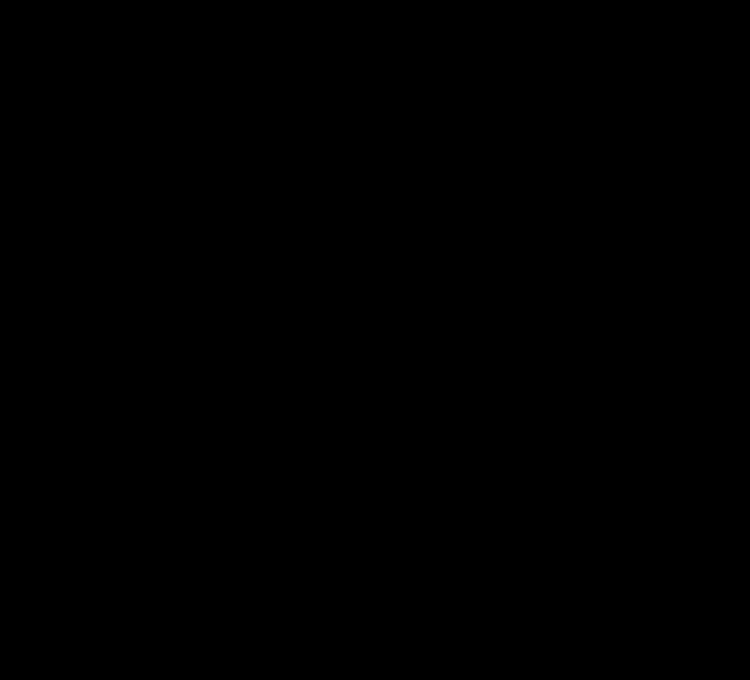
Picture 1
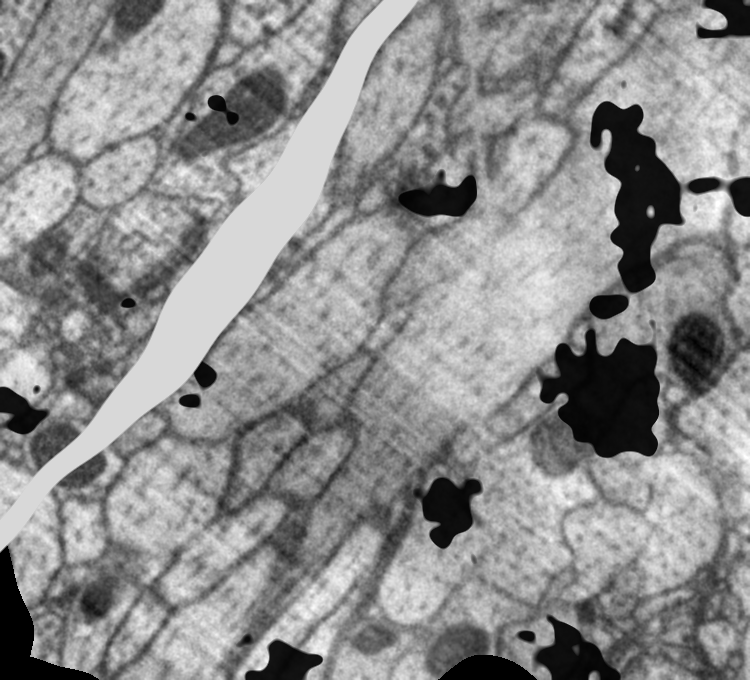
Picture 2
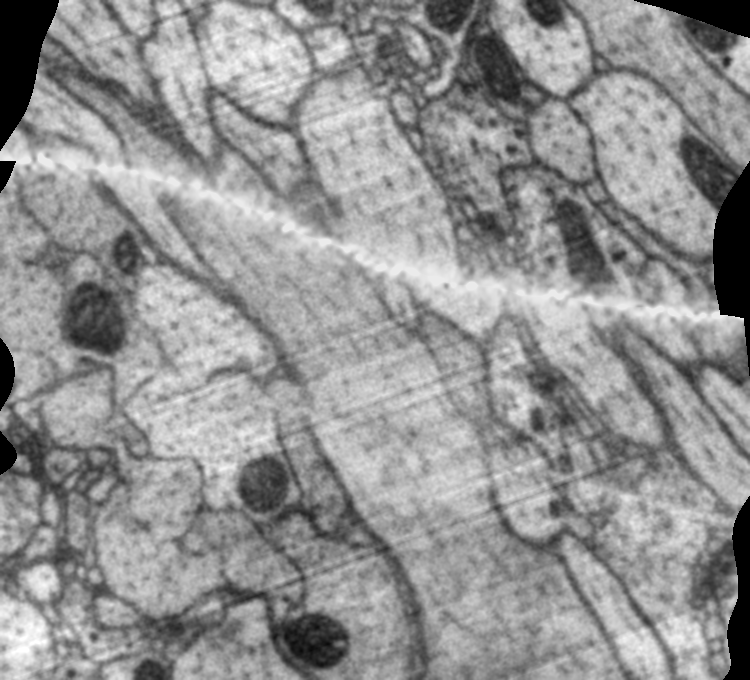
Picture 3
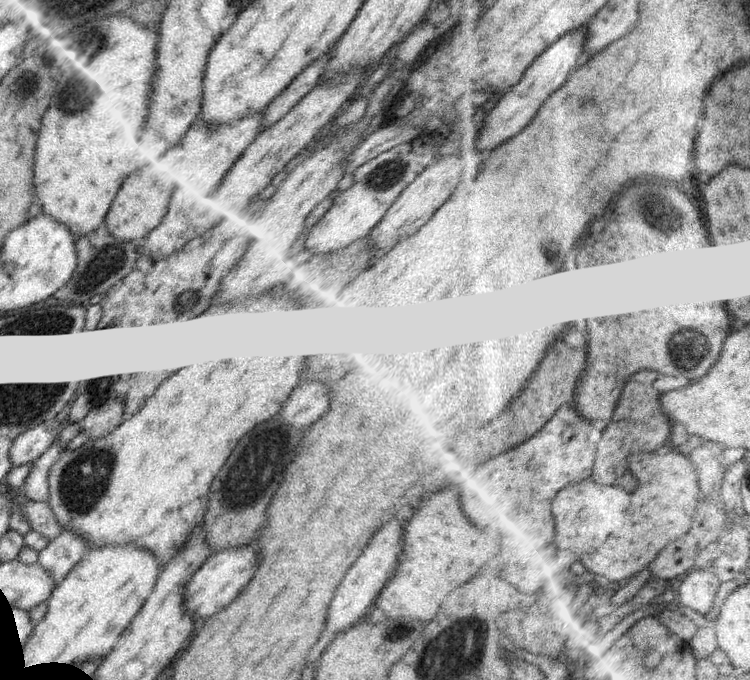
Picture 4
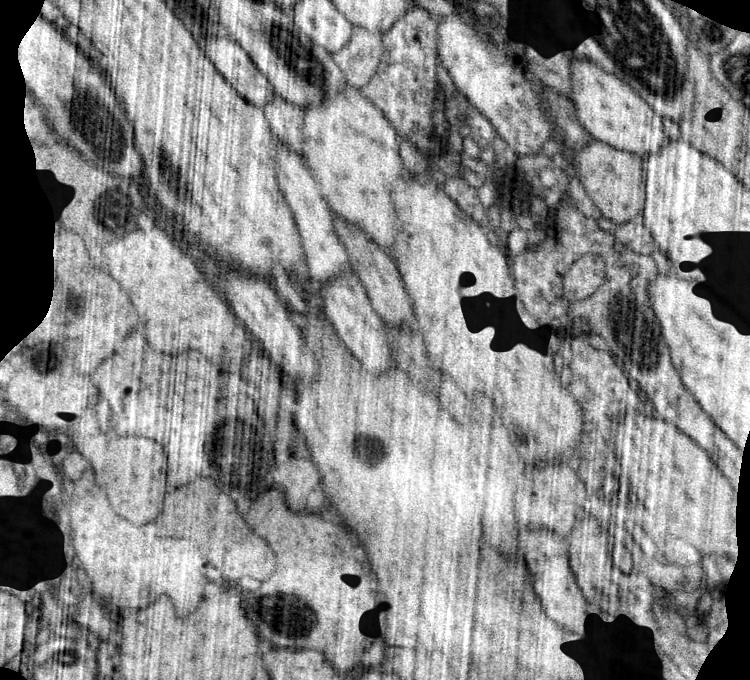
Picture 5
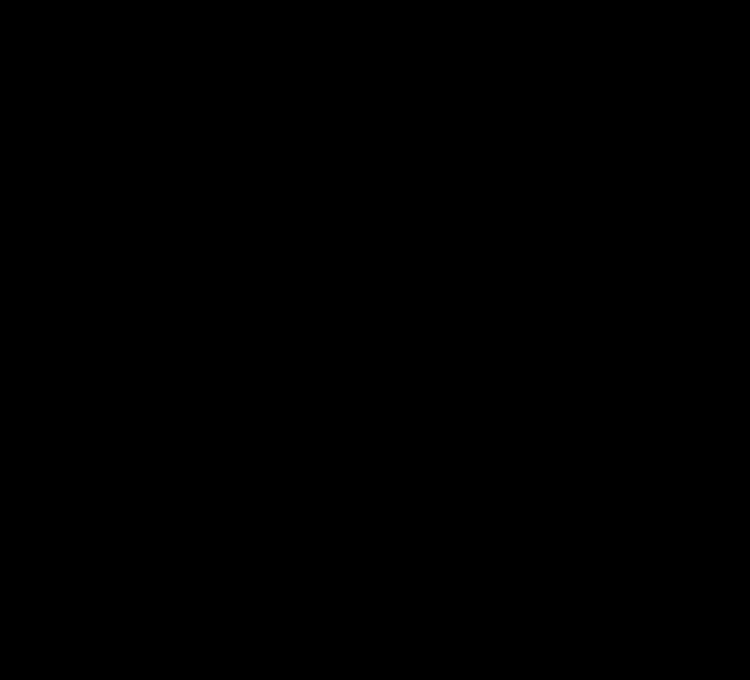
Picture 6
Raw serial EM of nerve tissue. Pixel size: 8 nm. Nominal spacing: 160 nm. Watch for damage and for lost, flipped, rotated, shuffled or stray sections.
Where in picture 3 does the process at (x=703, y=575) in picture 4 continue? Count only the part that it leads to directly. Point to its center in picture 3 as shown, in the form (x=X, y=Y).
(x=40, y=583)

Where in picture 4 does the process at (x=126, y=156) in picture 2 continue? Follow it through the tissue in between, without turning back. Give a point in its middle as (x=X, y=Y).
(x=143, y=204)

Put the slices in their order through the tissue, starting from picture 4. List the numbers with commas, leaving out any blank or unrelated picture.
4, 3, 2, 5

